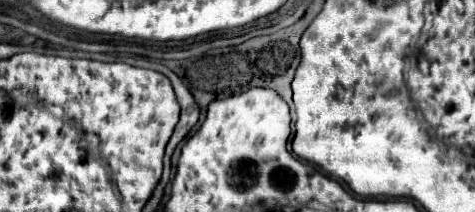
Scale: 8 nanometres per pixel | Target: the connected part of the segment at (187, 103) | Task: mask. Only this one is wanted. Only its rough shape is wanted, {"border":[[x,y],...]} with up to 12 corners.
{"border":[[177,93],[181,119],[167,143],[167,153],[191,131],[199,107],[191,93]]}

